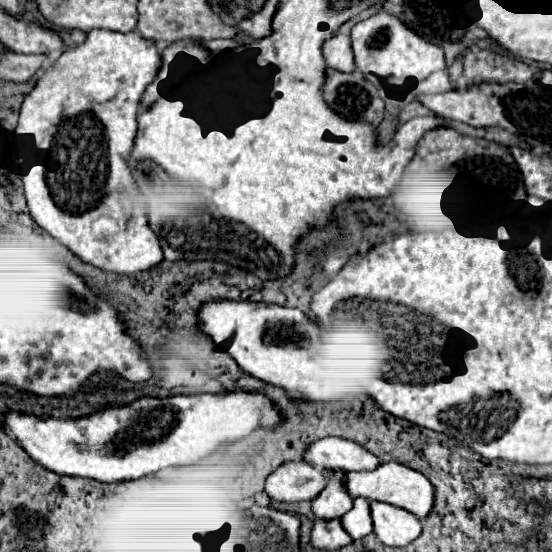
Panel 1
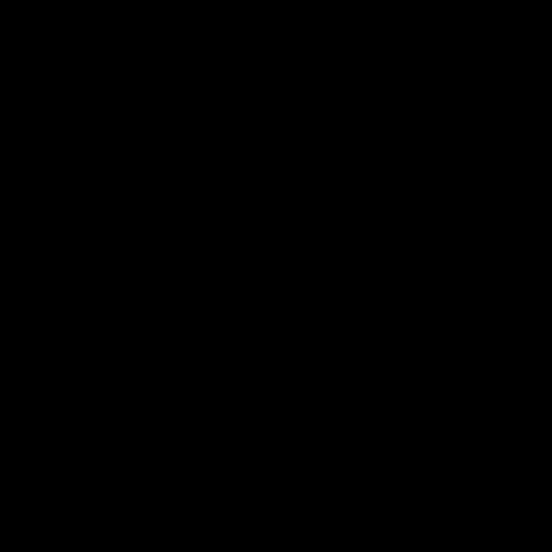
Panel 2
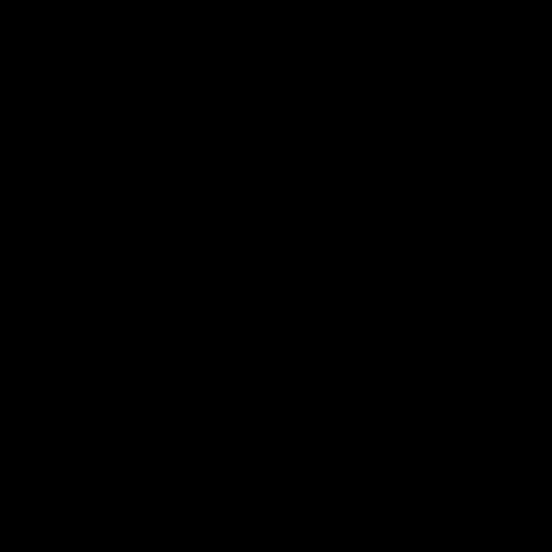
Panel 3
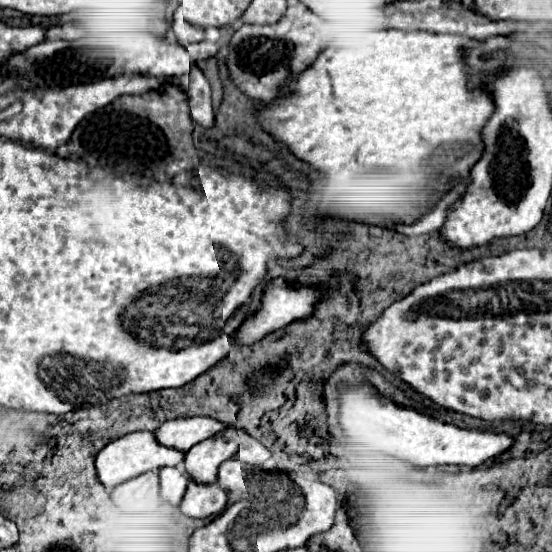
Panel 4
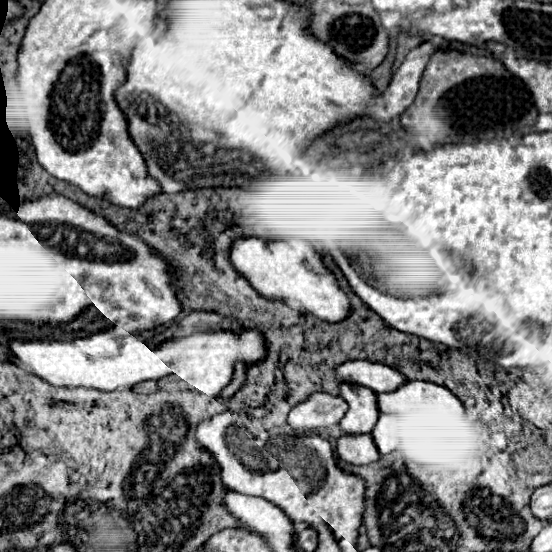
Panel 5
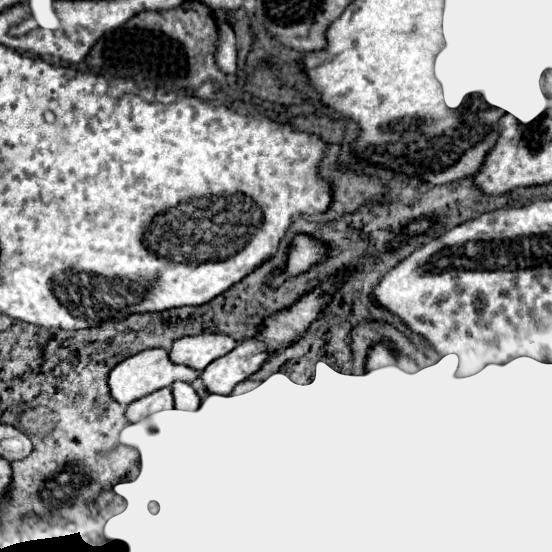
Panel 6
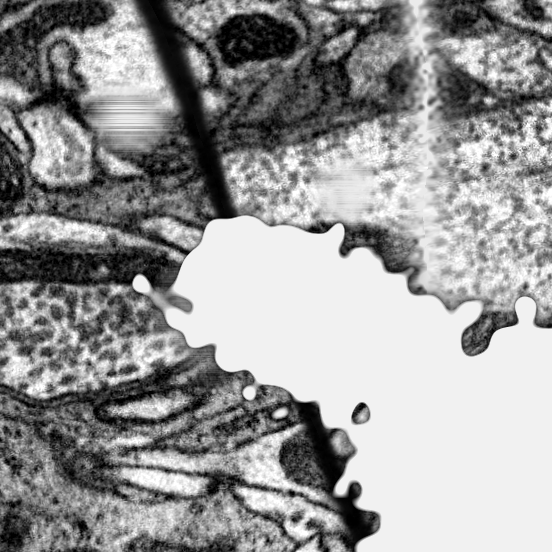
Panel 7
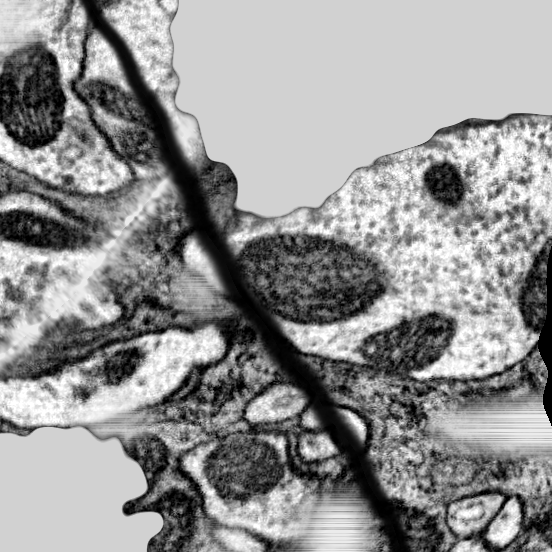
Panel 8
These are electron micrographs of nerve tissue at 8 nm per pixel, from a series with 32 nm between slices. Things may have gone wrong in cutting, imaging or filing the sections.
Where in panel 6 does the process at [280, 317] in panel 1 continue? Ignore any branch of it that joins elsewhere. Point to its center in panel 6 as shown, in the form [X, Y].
[304, 253]

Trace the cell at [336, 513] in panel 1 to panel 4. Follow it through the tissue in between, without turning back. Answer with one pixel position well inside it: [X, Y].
[202, 464]

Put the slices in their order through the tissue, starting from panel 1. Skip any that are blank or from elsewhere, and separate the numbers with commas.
1, 8, 5, 4, 6, 7

